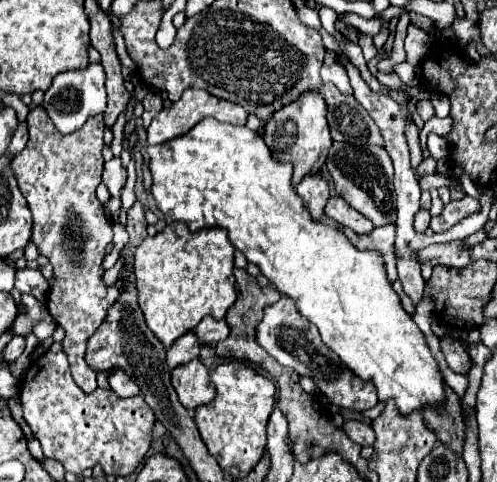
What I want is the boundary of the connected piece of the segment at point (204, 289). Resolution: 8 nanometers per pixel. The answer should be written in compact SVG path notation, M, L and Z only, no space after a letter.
M170 223L154 237L146 237L134 251L134 277L138 289L138 305L144 313L144 321L148 329L162 341L164 347L170 347L178 337L192 331L206 315L214 319L222 319L224 313L236 301L234 287L234 247L224 229L204 229L204 231L188 231L186 223Z

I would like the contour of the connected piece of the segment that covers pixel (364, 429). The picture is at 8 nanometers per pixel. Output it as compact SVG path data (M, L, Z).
M346 421L342 425L342 429L358 445L372 445L374 443L374 431L372 431L372 427L368 423L362 423L362 421Z

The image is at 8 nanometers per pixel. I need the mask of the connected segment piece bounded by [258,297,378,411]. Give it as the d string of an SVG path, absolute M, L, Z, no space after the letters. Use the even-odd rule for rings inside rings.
M282 297L278 303L270 305L264 311L264 319L258 325L258 343L280 365L296 369L300 375L312 377L316 387L330 399L330 403L340 405L340 407L348 407L348 409L356 409L356 411L372 409L378 403L376 389L372 387L372 383L360 381L358 377L354 377L350 373L350 369L346 365L342 365L342 361L322 343L316 325L312 325L308 319L304 319L298 313L296 303L292 299Z

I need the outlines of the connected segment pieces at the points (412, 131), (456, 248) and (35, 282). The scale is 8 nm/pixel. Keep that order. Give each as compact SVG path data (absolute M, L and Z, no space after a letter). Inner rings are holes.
M414 123L408 125L406 135L408 135L411 166L415 169L420 165L420 161L422 161L422 149L420 149L420 139L418 139L418 129L416 129Z
M452 241L444 245L428 245L420 251L420 263L428 265L444 265L444 267L466 267L470 261L470 249L462 245L462 241Z
M18 269L16 271L16 281L14 287L20 293L28 293L34 295L38 301L46 301L48 295L48 281L42 277L42 273L38 269Z

